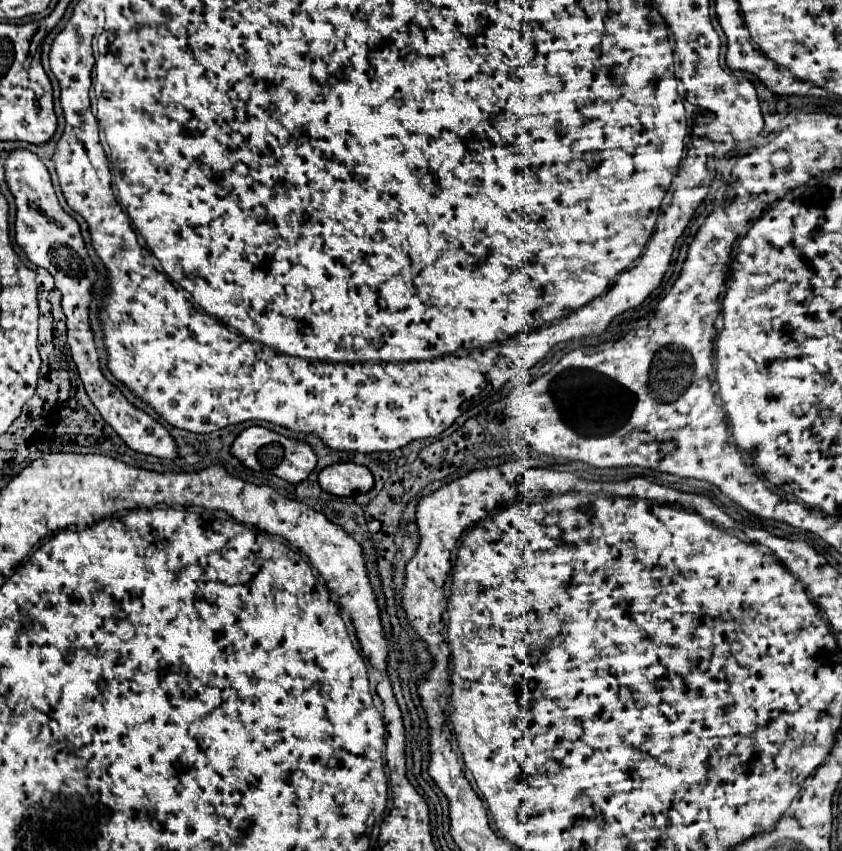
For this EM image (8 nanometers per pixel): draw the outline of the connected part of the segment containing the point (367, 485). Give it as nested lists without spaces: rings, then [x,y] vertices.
[[[336,463],[320,471],[318,483],[324,491],[338,495],[338,497],[350,497],[358,493],[368,493],[374,485],[372,473],[356,463]]]

